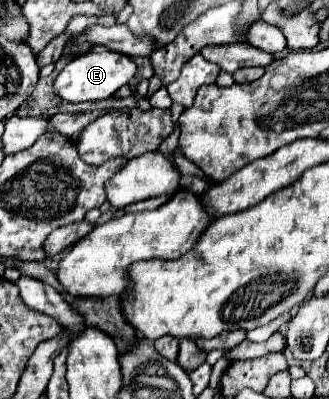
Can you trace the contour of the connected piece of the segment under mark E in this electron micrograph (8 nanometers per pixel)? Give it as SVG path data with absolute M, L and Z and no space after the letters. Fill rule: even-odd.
M102 45L92 47L90 51L78 55L74 61L70 61L56 77L54 93L70 103L80 101L94 101L94 99L108 99L112 97L122 85L126 85L136 75L136 63L132 57L124 53L116 53L110 49L104 49Z

